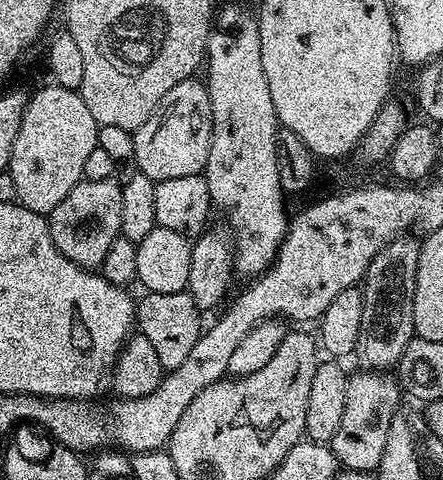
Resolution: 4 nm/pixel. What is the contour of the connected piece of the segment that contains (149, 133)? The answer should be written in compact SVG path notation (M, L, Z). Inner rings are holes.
M198 77L181 80L181 84L176 84L170 92L165 92L161 104L151 113L149 120L145 120L145 124L141 124L141 128L134 131L136 171L149 176L155 183L161 180L173 180L176 176L203 174L209 160L212 132L213 120L211 119L211 105L206 81L200 80Z

